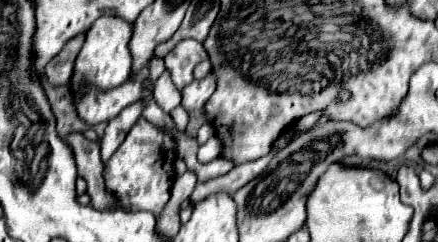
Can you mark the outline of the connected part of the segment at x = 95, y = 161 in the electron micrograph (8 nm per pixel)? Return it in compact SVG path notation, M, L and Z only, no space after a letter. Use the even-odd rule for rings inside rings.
M71 132L65 142L69 144L77 172L87 182L87 194L91 196L91 204L95 210L109 210L115 204L115 196L105 190L103 182L103 164L99 154L99 144L87 140L81 132Z

